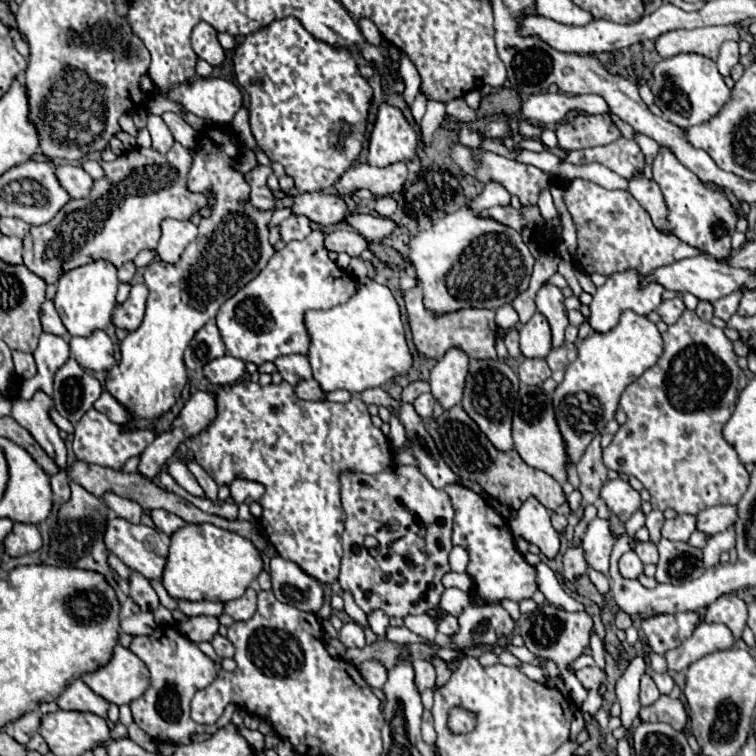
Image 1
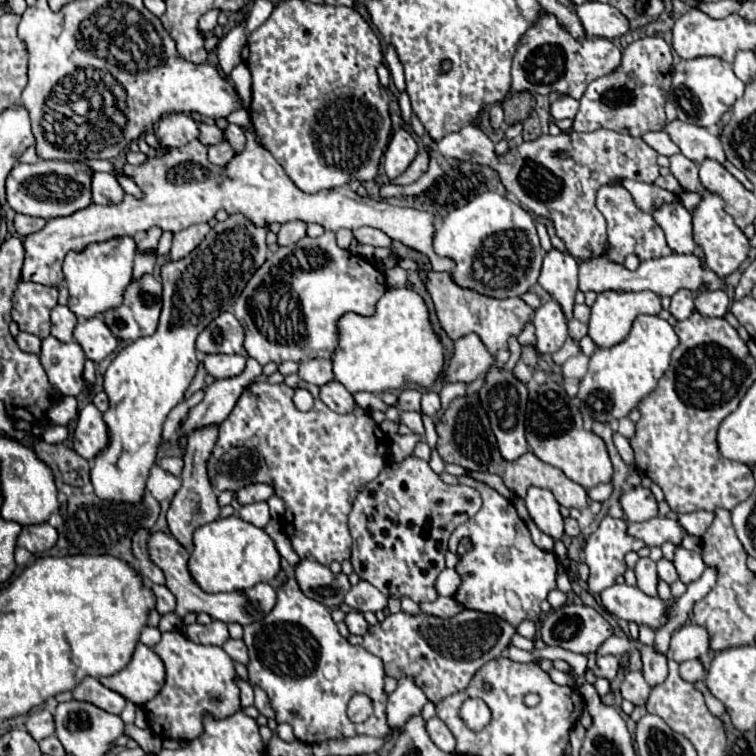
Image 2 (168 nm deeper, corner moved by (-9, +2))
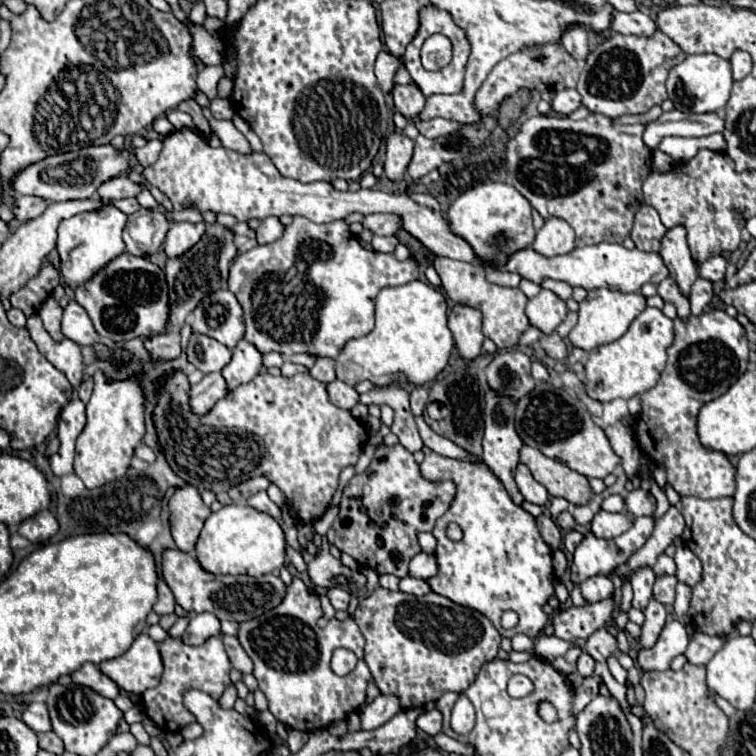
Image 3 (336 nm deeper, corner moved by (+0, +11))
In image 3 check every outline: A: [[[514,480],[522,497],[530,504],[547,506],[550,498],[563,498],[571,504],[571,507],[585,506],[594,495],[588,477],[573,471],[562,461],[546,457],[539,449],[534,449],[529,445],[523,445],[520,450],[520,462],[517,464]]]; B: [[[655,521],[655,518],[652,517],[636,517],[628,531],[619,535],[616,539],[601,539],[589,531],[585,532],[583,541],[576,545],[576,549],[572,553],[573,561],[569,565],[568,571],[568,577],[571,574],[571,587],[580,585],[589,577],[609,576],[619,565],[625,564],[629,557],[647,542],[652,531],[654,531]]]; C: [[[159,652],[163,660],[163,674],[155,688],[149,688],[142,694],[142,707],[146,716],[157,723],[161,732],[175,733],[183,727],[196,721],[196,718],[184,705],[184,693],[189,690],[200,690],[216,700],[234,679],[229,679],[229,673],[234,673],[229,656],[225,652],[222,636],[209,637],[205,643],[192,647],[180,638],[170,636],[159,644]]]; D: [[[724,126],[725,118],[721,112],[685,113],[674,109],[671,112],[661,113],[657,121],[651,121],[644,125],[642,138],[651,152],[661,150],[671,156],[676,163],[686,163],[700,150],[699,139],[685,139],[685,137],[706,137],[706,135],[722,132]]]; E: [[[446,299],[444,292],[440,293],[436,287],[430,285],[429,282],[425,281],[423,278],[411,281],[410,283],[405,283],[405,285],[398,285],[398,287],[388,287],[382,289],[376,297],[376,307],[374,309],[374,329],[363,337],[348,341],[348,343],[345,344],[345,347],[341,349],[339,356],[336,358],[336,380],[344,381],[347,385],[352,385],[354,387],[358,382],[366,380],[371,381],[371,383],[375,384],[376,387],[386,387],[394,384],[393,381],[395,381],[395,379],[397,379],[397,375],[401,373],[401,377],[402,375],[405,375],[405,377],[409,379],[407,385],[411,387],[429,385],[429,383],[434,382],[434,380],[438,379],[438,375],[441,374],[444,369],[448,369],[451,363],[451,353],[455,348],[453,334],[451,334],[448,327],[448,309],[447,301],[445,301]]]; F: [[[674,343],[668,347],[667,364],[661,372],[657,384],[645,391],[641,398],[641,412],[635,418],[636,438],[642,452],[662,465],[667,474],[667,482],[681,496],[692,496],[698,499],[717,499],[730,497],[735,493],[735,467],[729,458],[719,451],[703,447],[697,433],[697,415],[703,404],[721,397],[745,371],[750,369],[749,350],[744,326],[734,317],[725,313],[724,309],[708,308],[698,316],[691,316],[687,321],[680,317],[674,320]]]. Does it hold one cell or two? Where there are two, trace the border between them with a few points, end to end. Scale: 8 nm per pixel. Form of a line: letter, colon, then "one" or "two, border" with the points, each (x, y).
A: two, border (519, 462), (522, 462), (528, 468), (530, 473), (546, 489), (550, 497)
B: one
C: one
D: two, border (684, 137), (666, 136), (658, 144), (658, 149)
E: one
F: one

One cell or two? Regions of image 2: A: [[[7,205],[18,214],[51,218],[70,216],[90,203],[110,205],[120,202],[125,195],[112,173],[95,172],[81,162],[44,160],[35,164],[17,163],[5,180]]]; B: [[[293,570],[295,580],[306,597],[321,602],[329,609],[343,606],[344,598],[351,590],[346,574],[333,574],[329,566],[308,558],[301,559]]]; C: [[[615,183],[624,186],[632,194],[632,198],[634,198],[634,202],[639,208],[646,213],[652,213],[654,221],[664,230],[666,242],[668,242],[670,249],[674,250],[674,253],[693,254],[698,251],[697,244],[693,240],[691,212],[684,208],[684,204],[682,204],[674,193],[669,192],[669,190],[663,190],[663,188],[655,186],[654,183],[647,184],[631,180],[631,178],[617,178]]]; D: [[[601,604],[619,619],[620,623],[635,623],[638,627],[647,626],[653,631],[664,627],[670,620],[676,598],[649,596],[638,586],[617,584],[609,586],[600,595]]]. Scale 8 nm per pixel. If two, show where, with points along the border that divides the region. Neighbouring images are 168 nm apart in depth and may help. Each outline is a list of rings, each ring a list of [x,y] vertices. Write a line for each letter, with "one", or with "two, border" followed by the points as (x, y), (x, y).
A: two, border (93, 171), (90, 176), (90, 196), (92, 202)
B: one
C: two, border (677, 199), (660, 204), (656, 203), (652, 207), (651, 212)
D: one

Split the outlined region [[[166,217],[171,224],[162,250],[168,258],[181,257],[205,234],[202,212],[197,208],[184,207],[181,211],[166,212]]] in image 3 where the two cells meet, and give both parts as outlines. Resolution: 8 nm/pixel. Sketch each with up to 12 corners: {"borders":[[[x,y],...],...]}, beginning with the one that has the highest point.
{"borders":[[[184,207],[181,211],[166,212],[170,222],[204,222],[197,208]],[[172,222],[162,250],[181,257],[199,242],[206,223]]]}

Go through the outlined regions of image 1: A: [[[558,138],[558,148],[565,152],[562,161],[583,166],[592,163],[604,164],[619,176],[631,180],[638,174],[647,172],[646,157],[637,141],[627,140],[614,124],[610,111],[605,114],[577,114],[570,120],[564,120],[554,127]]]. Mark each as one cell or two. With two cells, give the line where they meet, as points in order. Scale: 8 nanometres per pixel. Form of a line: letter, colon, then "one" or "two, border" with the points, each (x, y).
A: two, border (621, 137), (619, 136), (609, 143), (592, 145), (581, 149), (571, 149), (565, 153)

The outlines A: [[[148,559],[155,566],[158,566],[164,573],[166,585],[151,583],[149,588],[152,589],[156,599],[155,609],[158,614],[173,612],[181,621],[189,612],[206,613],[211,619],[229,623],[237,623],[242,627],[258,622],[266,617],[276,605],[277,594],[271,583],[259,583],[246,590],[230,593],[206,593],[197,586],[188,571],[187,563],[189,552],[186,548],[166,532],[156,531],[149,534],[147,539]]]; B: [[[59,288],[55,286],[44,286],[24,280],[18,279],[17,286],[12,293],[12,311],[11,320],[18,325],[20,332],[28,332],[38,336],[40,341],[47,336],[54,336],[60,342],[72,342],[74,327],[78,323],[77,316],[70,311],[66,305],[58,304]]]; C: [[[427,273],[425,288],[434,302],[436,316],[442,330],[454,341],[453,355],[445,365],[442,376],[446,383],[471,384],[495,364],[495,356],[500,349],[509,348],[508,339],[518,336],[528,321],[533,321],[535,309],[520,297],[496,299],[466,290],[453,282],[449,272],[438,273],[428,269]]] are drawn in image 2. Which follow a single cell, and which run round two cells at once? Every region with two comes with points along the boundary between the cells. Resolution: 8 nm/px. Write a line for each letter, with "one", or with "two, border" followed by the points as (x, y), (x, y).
A: two, border (164, 585), (176, 599), (173, 611)
B: two, border (58, 304), (50, 311), (51, 334)
C: two, border (454, 341), (462, 335), (472, 332), (494, 357)

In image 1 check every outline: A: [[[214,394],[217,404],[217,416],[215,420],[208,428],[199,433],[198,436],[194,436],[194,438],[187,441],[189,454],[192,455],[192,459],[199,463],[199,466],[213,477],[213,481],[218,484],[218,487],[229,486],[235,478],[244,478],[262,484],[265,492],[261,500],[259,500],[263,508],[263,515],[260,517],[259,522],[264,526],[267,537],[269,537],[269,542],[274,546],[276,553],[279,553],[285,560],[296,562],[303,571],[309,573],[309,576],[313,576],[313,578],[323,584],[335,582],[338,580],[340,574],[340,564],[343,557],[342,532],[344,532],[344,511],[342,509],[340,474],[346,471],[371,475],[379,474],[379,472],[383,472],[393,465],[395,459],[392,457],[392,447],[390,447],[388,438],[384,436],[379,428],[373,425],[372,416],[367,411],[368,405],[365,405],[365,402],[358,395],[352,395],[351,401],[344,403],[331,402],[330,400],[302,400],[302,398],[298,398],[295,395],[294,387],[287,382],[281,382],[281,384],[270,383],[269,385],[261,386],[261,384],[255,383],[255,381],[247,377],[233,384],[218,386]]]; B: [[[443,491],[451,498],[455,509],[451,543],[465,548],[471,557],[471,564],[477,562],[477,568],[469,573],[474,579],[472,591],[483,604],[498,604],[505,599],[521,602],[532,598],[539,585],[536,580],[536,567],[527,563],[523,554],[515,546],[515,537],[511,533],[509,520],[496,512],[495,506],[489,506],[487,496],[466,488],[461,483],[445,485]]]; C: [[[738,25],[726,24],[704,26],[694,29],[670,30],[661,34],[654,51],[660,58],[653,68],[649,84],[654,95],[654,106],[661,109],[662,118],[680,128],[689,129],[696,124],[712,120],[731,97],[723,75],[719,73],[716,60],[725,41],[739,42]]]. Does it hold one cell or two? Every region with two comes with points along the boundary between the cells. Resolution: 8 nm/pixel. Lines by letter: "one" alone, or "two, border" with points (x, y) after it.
A: one
B: one
C: two, border (660, 59), (671, 57), (677, 53), (692, 52), (699, 53), (715, 61)

